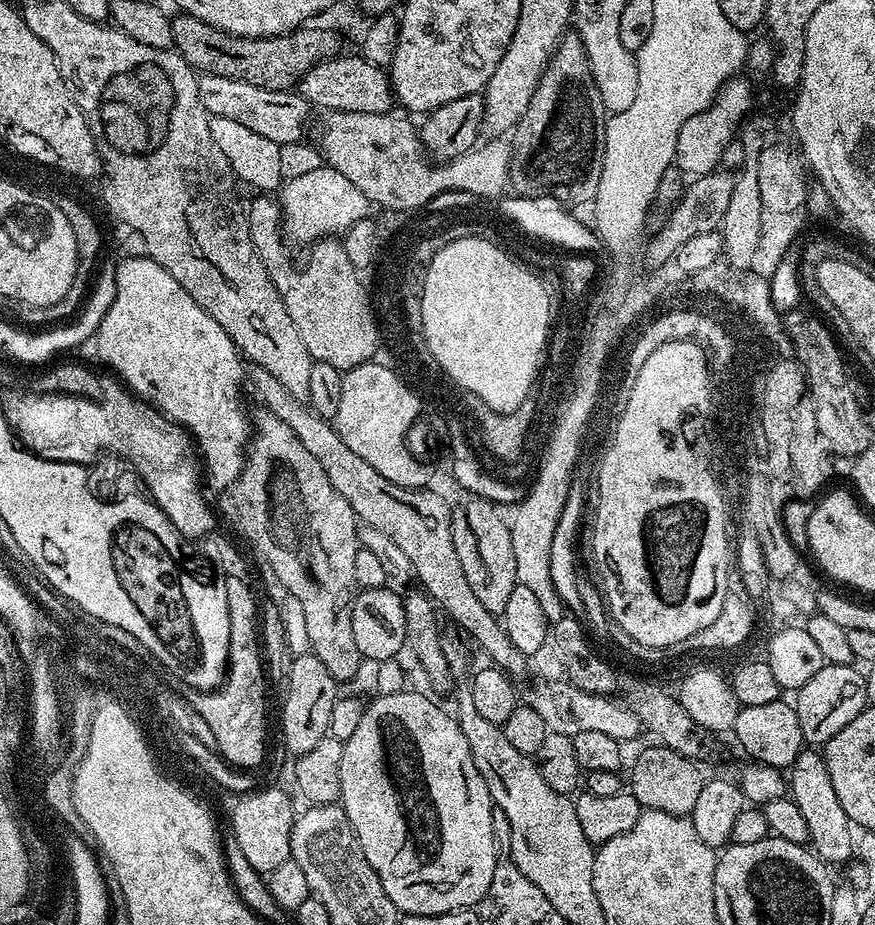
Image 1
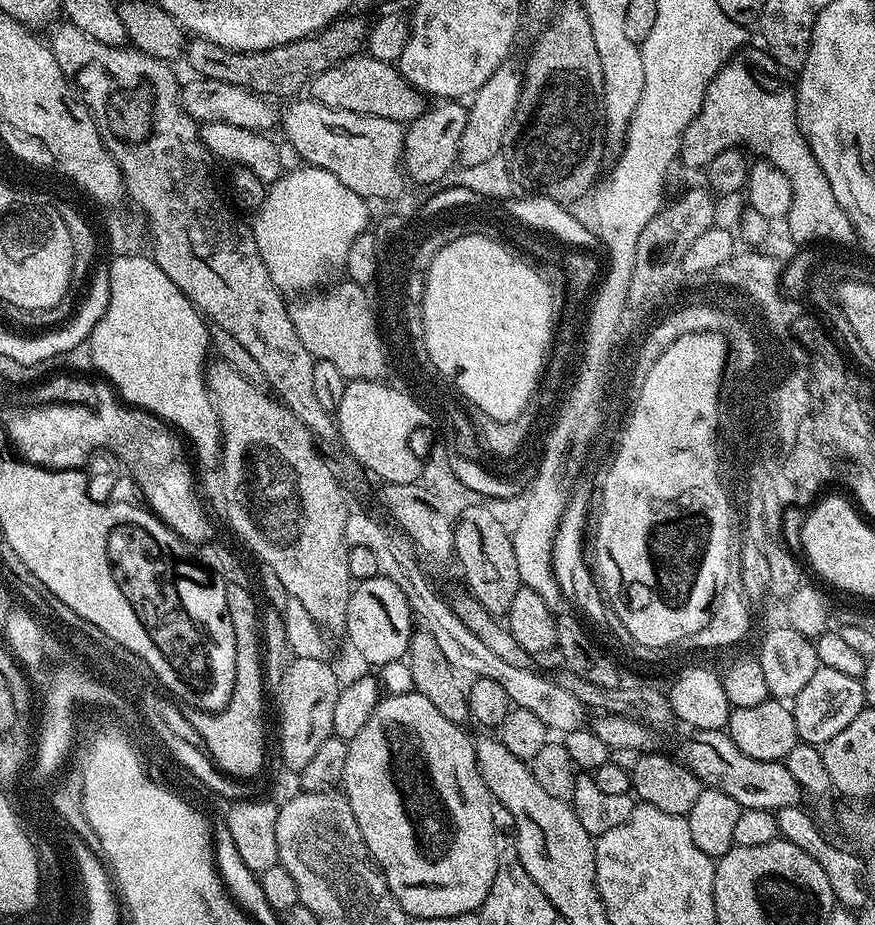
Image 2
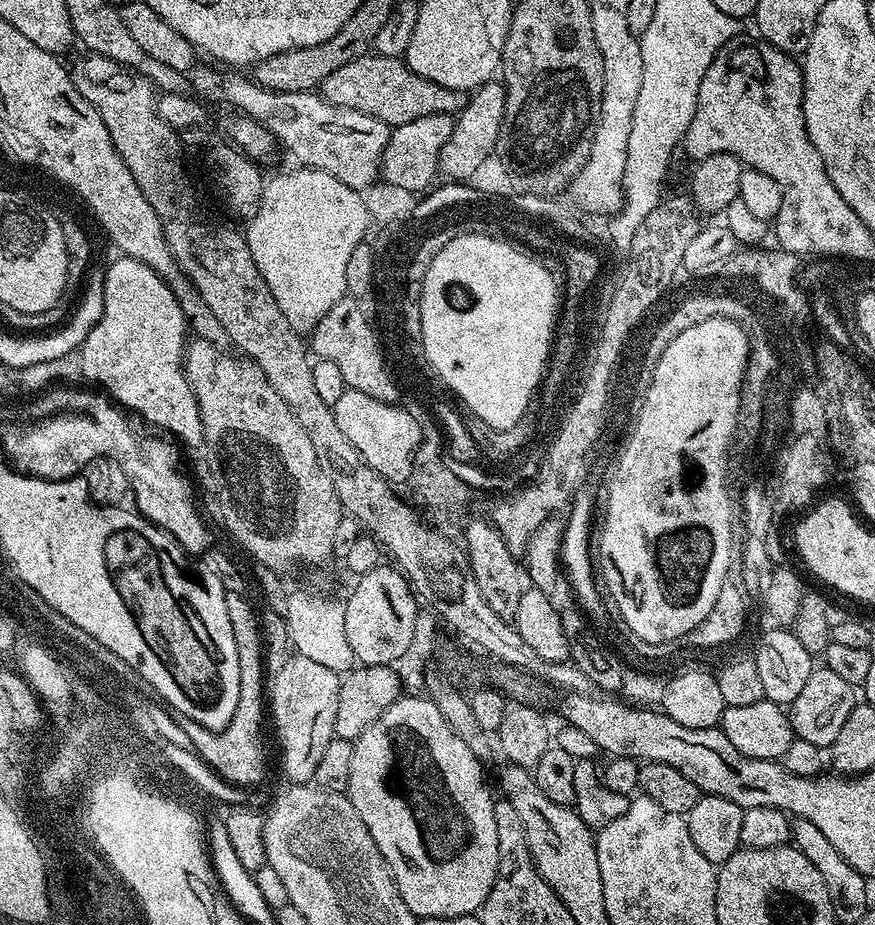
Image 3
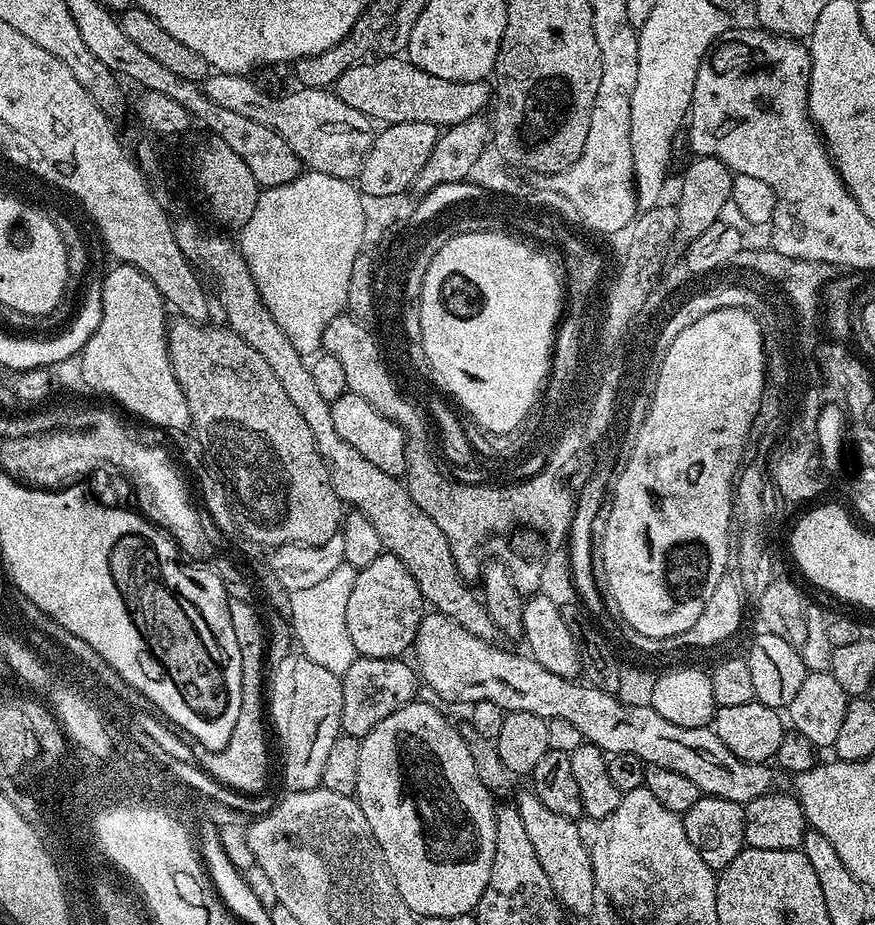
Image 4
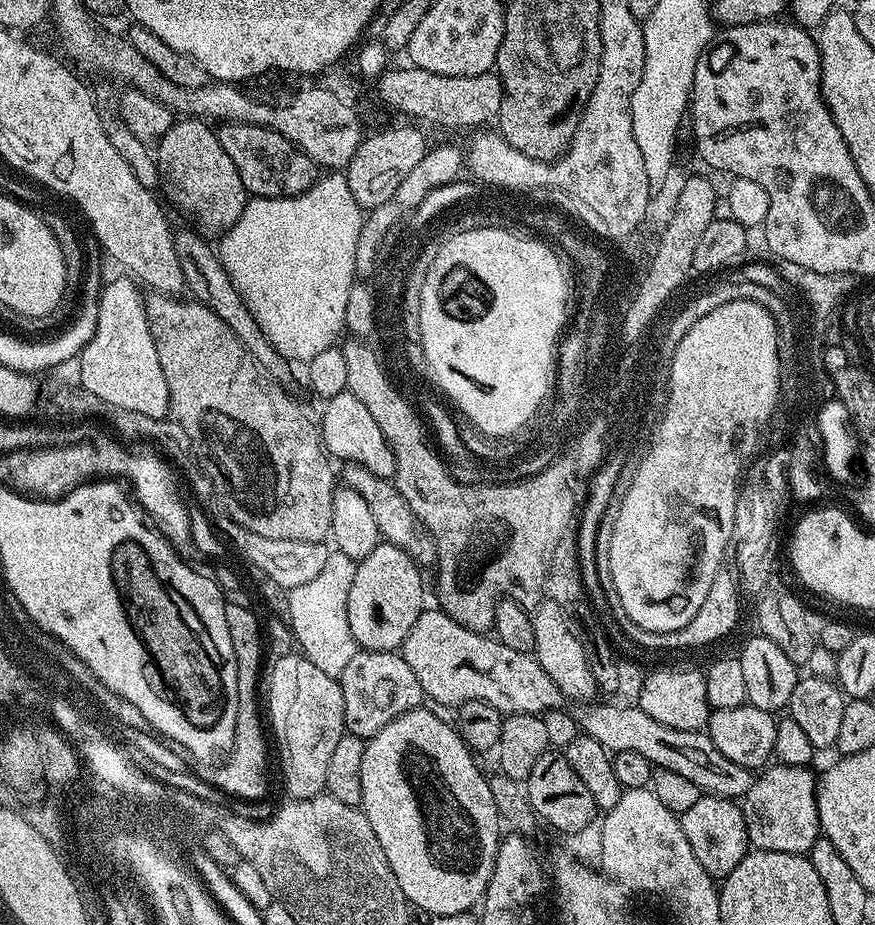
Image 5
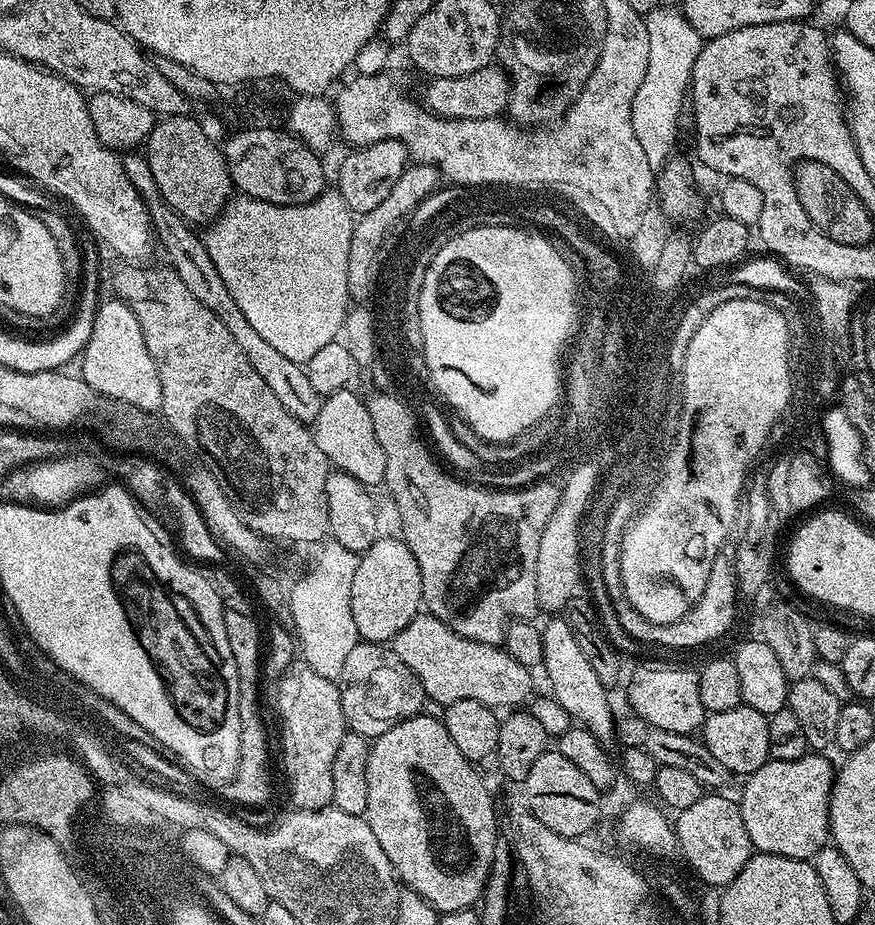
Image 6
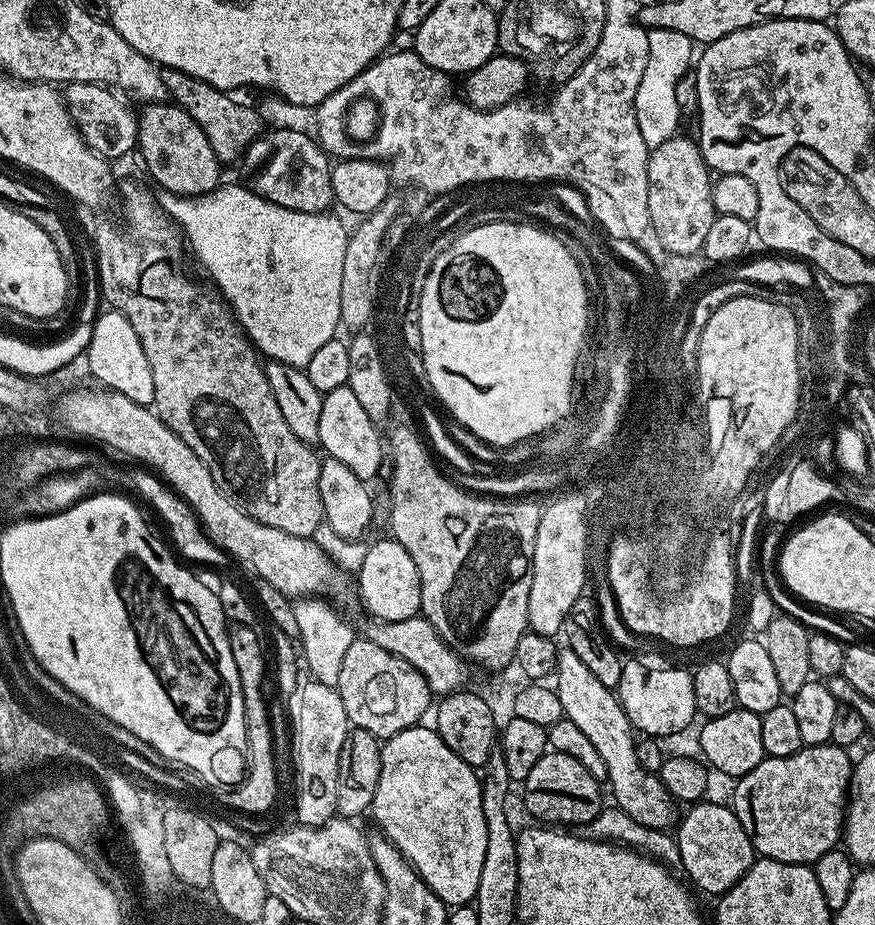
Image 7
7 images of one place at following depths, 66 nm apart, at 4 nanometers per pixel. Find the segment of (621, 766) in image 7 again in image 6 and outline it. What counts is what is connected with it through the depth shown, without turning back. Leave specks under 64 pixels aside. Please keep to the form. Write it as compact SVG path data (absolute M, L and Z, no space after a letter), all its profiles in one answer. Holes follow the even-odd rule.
M560 618L543 625L542 652L542 672L548 675L548 684L552 687L549 688L551 696L562 702L566 714L570 714L579 727L590 730L590 734L594 734L594 738L598 738L601 744L611 745L611 740L617 735L618 724L615 719L612 721L612 704L608 701L609 689L598 679L598 674L594 674L594 666L586 662L586 654L582 654L578 638L574 638L567 619Z

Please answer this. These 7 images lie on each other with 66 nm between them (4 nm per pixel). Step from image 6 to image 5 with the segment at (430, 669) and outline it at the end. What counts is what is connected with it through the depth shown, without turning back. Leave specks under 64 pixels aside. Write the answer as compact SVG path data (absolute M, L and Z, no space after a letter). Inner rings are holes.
M436 606L425 607L418 622L414 622L414 630L410 630L402 645L402 655L433 705L459 706L477 700L494 706L502 714L521 712L534 716L566 704L562 690L554 686L554 678L542 670L535 655L510 650L510 646L502 646L491 635L454 622Z

